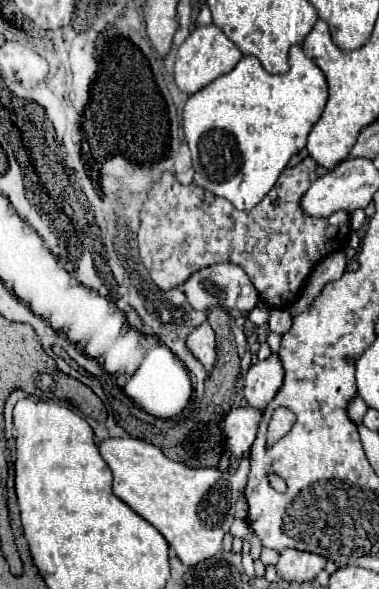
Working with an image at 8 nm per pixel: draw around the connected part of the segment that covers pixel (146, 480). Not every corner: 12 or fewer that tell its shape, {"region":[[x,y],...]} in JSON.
{"region":[[129,436],[103,440],[115,496],[185,566],[221,550],[247,484]]}

